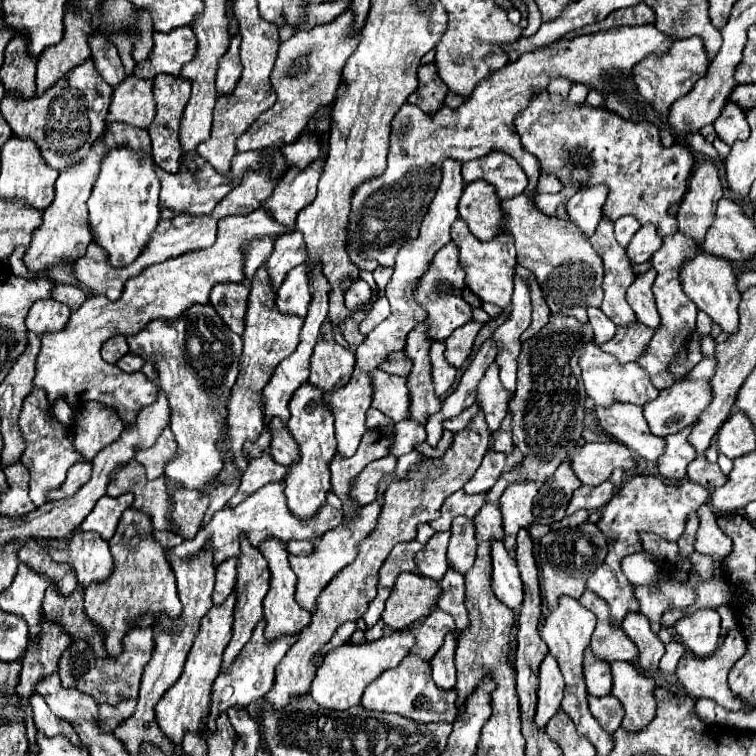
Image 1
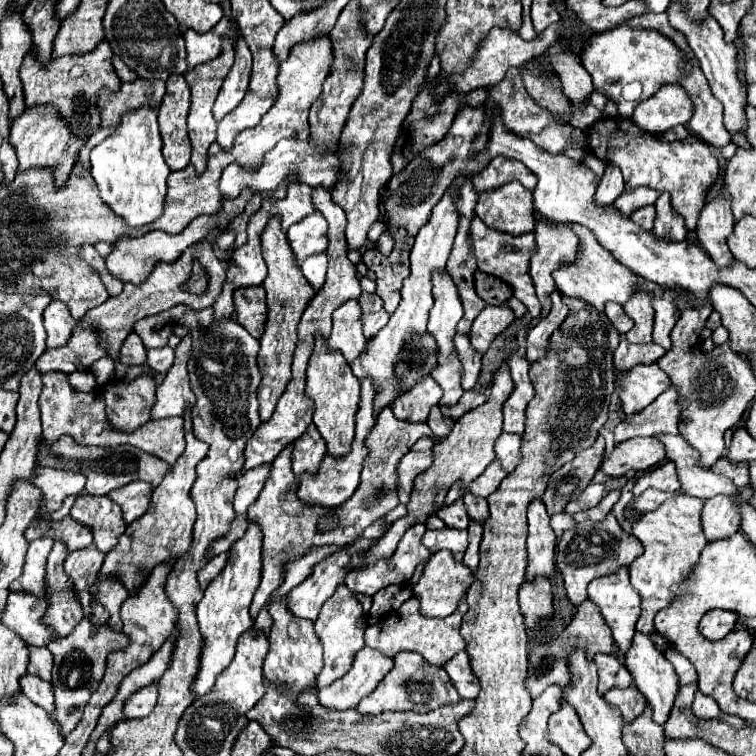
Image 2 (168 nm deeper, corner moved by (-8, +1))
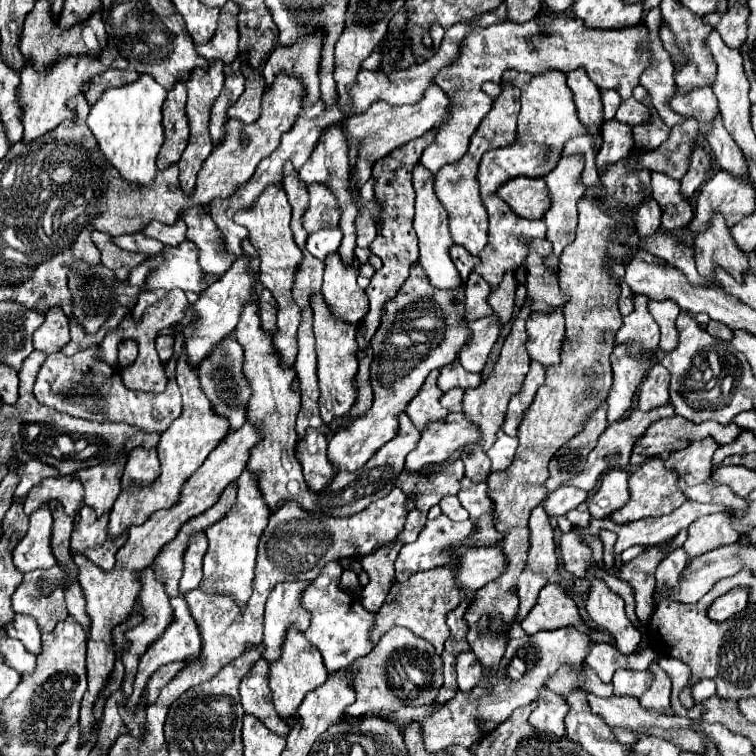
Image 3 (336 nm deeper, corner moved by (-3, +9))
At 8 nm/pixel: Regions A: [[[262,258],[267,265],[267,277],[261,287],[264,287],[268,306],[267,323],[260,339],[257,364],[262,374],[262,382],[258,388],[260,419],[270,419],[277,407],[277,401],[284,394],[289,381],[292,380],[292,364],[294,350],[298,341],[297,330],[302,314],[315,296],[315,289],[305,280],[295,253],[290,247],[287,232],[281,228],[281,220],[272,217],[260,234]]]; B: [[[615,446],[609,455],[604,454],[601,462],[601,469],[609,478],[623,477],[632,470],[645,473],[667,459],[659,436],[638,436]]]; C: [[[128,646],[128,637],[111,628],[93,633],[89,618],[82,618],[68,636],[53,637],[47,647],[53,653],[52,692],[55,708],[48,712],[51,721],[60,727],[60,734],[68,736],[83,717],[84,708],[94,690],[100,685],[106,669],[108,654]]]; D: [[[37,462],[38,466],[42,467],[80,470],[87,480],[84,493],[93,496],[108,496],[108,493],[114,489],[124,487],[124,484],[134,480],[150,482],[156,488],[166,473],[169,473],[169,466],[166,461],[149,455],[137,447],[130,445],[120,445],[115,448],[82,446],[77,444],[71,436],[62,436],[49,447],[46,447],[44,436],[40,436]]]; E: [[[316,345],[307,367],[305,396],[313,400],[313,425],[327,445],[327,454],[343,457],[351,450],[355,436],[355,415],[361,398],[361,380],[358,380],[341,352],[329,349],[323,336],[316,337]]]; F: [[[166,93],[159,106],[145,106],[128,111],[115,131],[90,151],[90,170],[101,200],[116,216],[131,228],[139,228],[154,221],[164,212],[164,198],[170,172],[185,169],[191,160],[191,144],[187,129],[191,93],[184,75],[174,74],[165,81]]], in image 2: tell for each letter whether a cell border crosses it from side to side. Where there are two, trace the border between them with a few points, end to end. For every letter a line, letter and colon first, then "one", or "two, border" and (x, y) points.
A: one
B: one
C: one
D: one
E: one
F: two, border (158, 107), (156, 120), (162, 141), (163, 161), (170, 171)

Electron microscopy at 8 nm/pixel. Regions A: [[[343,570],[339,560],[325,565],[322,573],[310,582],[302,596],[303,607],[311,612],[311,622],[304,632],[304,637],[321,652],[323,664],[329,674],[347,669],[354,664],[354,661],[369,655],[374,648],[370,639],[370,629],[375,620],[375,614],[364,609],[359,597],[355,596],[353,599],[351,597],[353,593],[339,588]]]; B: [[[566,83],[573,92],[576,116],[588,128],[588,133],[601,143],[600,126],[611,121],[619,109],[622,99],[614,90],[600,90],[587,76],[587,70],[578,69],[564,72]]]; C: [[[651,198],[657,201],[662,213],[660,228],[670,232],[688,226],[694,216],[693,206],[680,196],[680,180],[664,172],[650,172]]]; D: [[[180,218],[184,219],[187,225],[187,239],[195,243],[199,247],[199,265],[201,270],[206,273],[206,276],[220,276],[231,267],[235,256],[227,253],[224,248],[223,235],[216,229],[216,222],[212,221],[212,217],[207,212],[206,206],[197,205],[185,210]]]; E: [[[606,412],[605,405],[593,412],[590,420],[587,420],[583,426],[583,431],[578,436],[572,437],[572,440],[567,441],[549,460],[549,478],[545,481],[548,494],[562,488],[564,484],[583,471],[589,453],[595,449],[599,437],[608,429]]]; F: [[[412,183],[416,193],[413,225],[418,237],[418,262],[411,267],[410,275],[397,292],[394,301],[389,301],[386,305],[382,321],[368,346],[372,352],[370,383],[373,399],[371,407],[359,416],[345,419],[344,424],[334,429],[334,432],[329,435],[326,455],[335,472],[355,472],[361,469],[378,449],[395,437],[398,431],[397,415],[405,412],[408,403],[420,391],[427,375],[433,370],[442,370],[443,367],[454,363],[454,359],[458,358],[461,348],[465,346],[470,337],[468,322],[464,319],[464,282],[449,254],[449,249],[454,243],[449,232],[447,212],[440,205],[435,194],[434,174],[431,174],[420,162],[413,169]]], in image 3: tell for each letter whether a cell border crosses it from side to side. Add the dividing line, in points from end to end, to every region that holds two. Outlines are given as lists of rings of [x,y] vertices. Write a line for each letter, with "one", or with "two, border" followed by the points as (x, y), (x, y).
A: one
B: two, border (600, 90), (602, 118), (604, 120)
C: one
D: one
E: one
F: two, border (418, 262), (427, 281), (433, 287), (444, 290), (462, 287)

